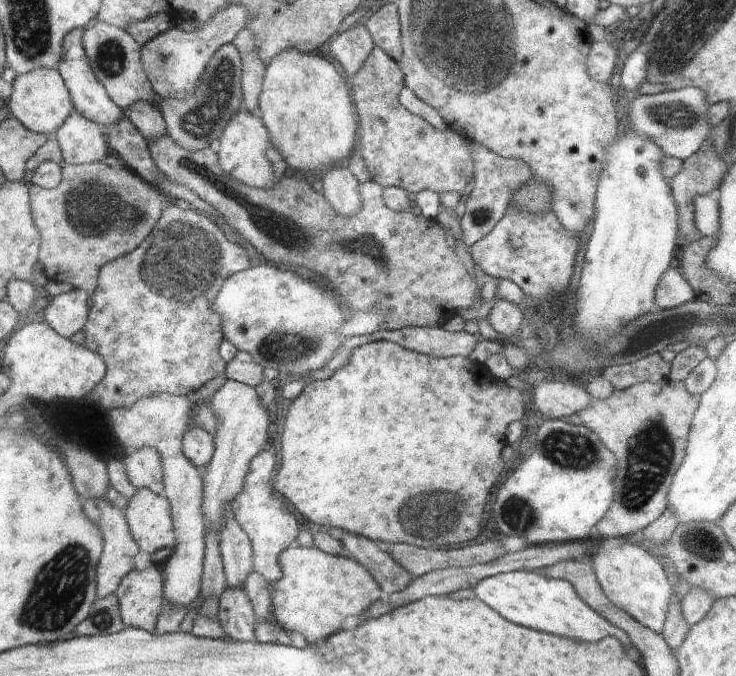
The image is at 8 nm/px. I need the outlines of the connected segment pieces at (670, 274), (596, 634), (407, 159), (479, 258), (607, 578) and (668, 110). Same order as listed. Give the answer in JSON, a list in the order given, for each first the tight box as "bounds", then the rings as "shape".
[{"bounds":[657,268,693,309],"shape":[[[676,268],[666,270],[658,284],[657,303],[660,309],[672,309],[693,299],[693,291],[681,276],[681,272]]]},{"bounds":[474,571,637,653],"shape":[[[541,571],[505,572],[478,582],[474,594],[510,622],[590,642],[598,642],[604,636],[616,636],[624,646],[628,646],[629,651],[637,653],[627,631],[608,622],[597,611],[593,611],[592,607],[578,595],[576,587],[564,579],[548,578],[548,575],[541,574]]]},{"bounds":[352,45,475,195],"shape":[[[377,45],[368,56],[367,61],[359,69],[352,82],[352,91],[355,96],[356,110],[360,110],[360,153],[362,159],[368,167],[370,178],[380,187],[397,187],[406,192],[418,195],[422,190],[432,190],[438,195],[443,192],[464,191],[464,184],[470,183],[474,176],[475,162],[471,146],[463,137],[455,134],[450,128],[438,131],[434,126],[430,126],[426,120],[418,115],[411,114],[402,103],[399,102],[398,95],[405,88],[402,70],[398,64]]]},{"bounds":[469,207,580,307],"shape":[[[512,207],[499,225],[470,247],[469,252],[487,277],[514,282],[533,303],[543,307],[556,297],[562,299],[567,291],[579,238],[580,235],[567,232],[550,209],[540,215],[530,215]]]},{"bounds":[591,538,672,632],"shape":[[[623,538],[620,546],[614,546],[610,550],[600,547],[591,558],[591,562],[595,567],[600,586],[614,606],[627,611],[632,618],[637,619],[650,630],[662,632],[667,617],[670,616],[672,586],[668,584],[663,565],[655,555],[629,538]]]},{"bounds":[626,86,711,161],"shape":[[[690,86],[684,89],[670,89],[652,96],[640,95],[636,101],[630,101],[626,106],[628,126],[658,144],[667,157],[682,161],[698,152],[709,138],[711,125],[708,110],[709,103],[705,91]]]}]

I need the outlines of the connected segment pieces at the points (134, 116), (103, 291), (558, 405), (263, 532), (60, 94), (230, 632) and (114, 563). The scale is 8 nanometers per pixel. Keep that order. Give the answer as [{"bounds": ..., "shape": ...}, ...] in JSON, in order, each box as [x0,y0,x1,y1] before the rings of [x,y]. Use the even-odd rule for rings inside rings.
[{"bounds":[126,101,167,141],"shape":[[[137,101],[126,111],[126,118],[142,134],[146,141],[152,141],[167,134],[167,129],[156,102],[150,104]]]},{"bounds":[84,203,248,411],"shape":[[[180,203],[163,211],[158,225],[144,240],[144,246],[132,254],[116,258],[104,266],[100,274],[99,290],[92,296],[94,306],[84,333],[88,349],[108,358],[108,378],[96,388],[98,402],[109,411],[112,408],[132,406],[140,398],[170,394],[184,397],[195,393],[210,380],[222,375],[224,360],[218,354],[222,344],[222,318],[210,310],[226,276],[248,269],[248,258],[242,246],[228,242],[222,232],[208,216],[197,214]]]},{"bounds":[533,376,590,420],"shape":[[[558,376],[554,382],[543,381],[533,388],[534,405],[543,419],[567,420],[572,414],[588,409],[590,394],[582,385]]]},{"bounds":[231,450,298,584],"shape":[[[264,450],[251,462],[243,490],[231,503],[231,510],[241,530],[248,536],[253,549],[255,572],[260,574],[269,584],[278,581],[282,576],[279,555],[296,540],[298,536],[298,522],[290,508],[286,508],[278,498],[272,494],[272,474],[276,468],[274,452]]]},{"bounds":[10,67,76,137],"shape":[[[43,67],[19,76],[10,101],[11,116],[17,117],[29,130],[55,137],[75,114],[76,106],[60,69]]]},{"bounds":[217,588,258,642],"shape":[[[227,588],[220,600],[217,622],[225,638],[238,642],[255,641],[255,627],[258,620],[247,598],[247,592],[240,588]]]},{"bounds":[85,496,139,599],"shape":[[[107,496],[85,502],[85,510],[87,516],[103,528],[106,539],[106,550],[99,567],[99,598],[106,599],[115,593],[122,578],[134,568],[134,556],[138,554],[139,544],[132,540],[133,535],[130,534],[131,530],[128,530],[130,524],[126,524],[126,510],[113,506]]]}]

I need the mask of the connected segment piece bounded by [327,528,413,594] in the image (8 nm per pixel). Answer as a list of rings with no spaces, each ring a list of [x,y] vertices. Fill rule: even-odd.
[[[340,528],[327,531],[342,543],[350,557],[356,559],[372,574],[373,580],[384,592],[388,594],[400,592],[412,582],[411,574],[396,560],[392,560],[392,556],[377,541]]]

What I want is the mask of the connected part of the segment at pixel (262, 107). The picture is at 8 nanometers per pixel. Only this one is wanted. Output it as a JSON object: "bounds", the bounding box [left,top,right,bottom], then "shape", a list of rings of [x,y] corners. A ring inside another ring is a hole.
{"bounds":[259,48,358,178],"shape":[[[294,48],[289,49],[289,50],[284,50],[283,53],[278,54],[266,66],[265,76],[263,79],[262,91],[261,91],[261,94],[259,97],[259,116],[263,120],[264,127],[267,128],[270,142],[272,142],[272,144],[274,144],[275,150],[278,150],[280,152],[280,155],[283,155],[284,159],[287,160],[289,169],[292,170],[292,172],[294,172],[294,171],[300,172],[302,170],[304,170],[304,172],[312,172],[312,176],[311,177],[308,176],[309,178],[323,176],[323,175],[316,175],[316,172],[322,172],[322,170],[328,170],[328,168],[334,169],[334,168],[336,168],[336,164],[341,164],[341,166],[342,166],[342,164],[344,164],[344,163],[342,163],[342,160],[346,160],[346,158],[348,158],[350,160],[350,156],[352,156],[352,152],[354,152],[354,148],[356,148],[356,144],[358,144],[358,138],[356,138],[356,132],[358,132],[358,124],[356,124],[356,116],[354,116],[354,106],[352,106],[352,100],[350,100],[350,92],[348,92],[348,86],[346,86],[346,82],[344,82],[344,78],[342,78],[342,76],[340,76],[340,72],[338,72],[338,70],[336,70],[336,68],[334,68],[334,66],[332,66],[332,62],[328,62],[328,60],[326,60],[326,57],[322,58],[322,56],[314,56],[314,54],[300,52]]]}

